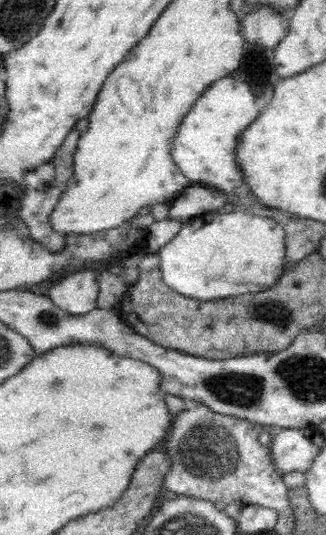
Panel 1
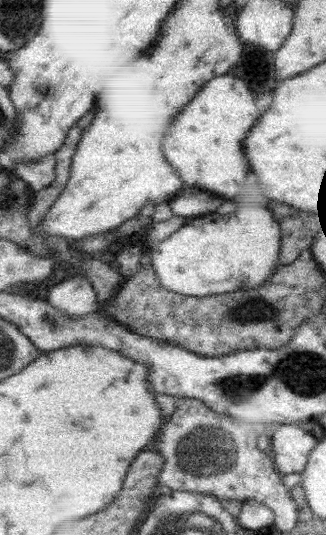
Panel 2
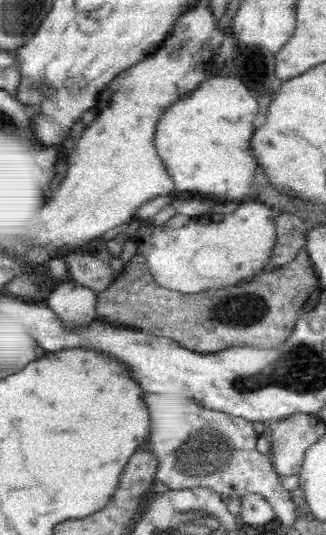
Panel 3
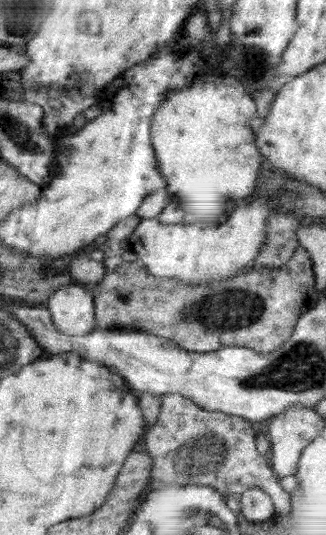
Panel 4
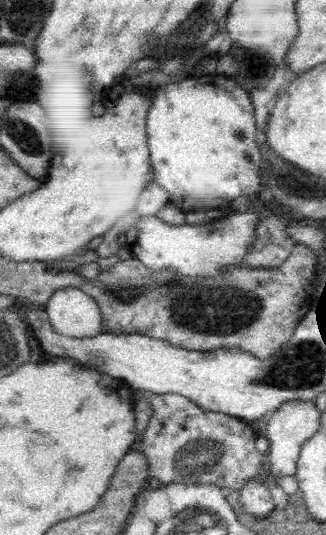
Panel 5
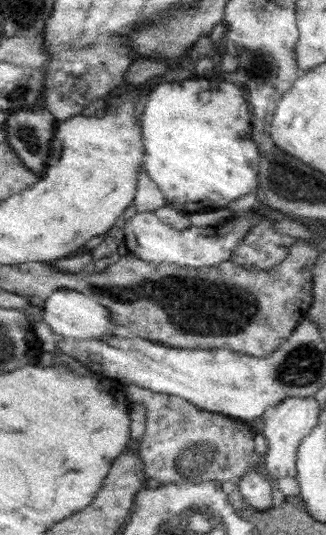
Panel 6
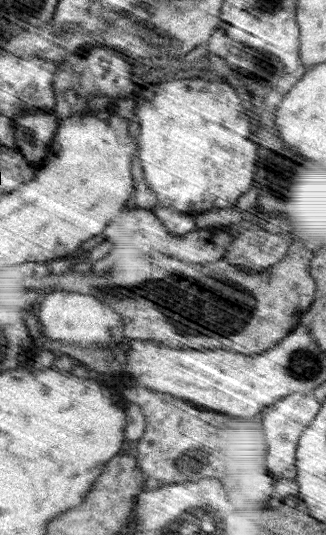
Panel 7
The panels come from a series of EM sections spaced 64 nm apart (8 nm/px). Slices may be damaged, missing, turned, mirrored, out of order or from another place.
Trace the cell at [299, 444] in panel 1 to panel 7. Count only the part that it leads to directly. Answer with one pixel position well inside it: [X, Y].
[283, 424]

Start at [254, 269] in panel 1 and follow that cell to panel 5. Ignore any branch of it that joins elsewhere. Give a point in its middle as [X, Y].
[195, 250]

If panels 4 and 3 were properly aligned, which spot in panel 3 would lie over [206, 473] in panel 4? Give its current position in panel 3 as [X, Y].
[206, 473]

